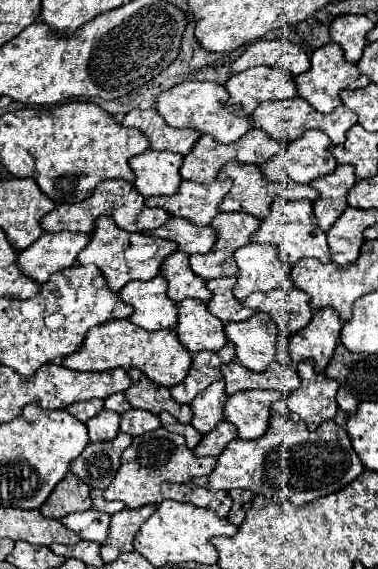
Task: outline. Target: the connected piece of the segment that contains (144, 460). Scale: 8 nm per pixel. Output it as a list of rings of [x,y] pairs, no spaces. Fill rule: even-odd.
[[[157,429],[139,437],[133,437],[133,443],[121,455],[121,467],[103,497],[107,501],[123,501],[127,507],[137,509],[149,503],[161,503],[165,499],[175,499],[181,503],[191,503],[197,507],[205,507],[215,511],[219,517],[227,517],[231,509],[231,497],[227,491],[209,491],[203,487],[195,487],[191,483],[193,477],[211,475],[217,459],[213,457],[197,457],[191,449],[187,449],[185,439],[181,435],[169,433],[167,429]]]

